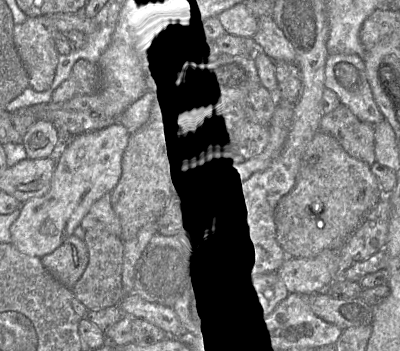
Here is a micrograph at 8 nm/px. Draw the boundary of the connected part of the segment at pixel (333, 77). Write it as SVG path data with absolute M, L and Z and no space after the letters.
M328 54L324 70L325 88L332 90L361 121L376 125L384 119L366 76L363 57L356 54Z

